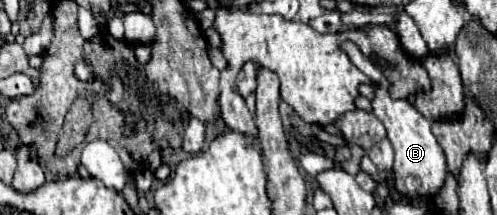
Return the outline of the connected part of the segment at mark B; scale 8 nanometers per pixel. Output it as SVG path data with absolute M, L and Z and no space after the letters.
M343 43L341 49L351 57L351 61L375 83L375 99L373 99L373 113L377 119L385 125L387 129L387 139L393 145L395 151L395 165L393 165L393 175L395 175L395 189L407 197L435 197L447 177L447 165L445 165L445 153L435 141L431 133L431 123L425 119L413 105L409 105L407 99L391 99L389 97L389 83L383 77L383 73L357 49L357 45Z

